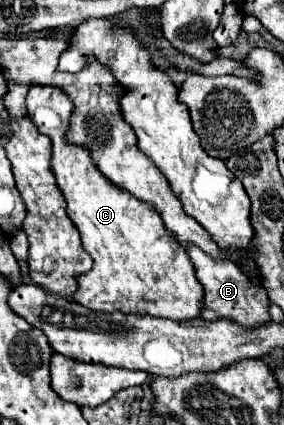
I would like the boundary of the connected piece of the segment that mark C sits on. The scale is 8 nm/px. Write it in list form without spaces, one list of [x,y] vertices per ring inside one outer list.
[[[29,88],[29,118],[53,142],[53,174],[67,200],[69,218],[81,232],[83,248],[93,258],[93,268],[79,276],[79,290],[73,300],[93,312],[151,314],[169,320],[201,318],[203,290],[195,278],[189,254],[173,240],[153,206],[135,200],[125,190],[117,190],[101,176],[85,148],[65,144],[71,110],[71,100],[59,88]]]

